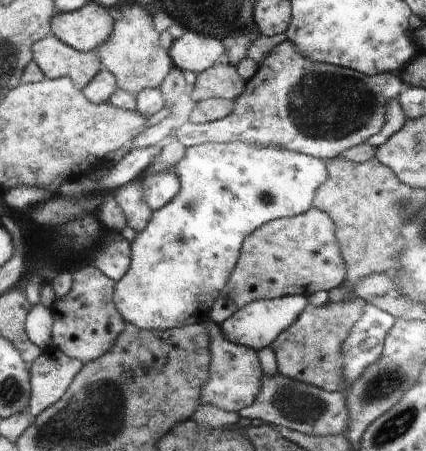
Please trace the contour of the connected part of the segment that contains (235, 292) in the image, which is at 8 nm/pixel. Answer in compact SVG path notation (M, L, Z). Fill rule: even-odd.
M313 205L305 214L293 217L271 220L269 223L258 227L250 234L242 245L239 263L235 266L234 273L230 275L230 282L221 296L221 303L215 304L215 311L211 311L210 319L217 325L223 323L247 303L257 299L277 299L286 295L313 295L317 291L334 290L340 287L346 279L347 265L342 255L342 247L336 235L337 225L327 212L315 208Z

